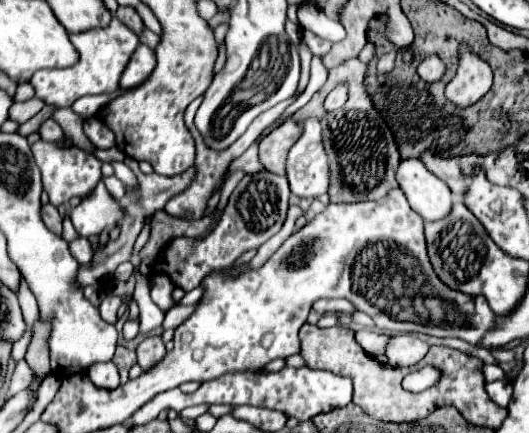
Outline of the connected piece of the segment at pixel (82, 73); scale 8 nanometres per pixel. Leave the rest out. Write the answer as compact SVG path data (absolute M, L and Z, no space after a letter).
M117 16L111 18L109 26L93 28L79 34L69 34L71 44L79 52L77 64L69 68L55 68L55 70L37 70L31 76L31 84L35 88L35 96L41 98L45 104L51 106L71 106L77 98L87 94L111 94L119 88L119 76L131 58L131 52L139 46L137 34L127 28Z

